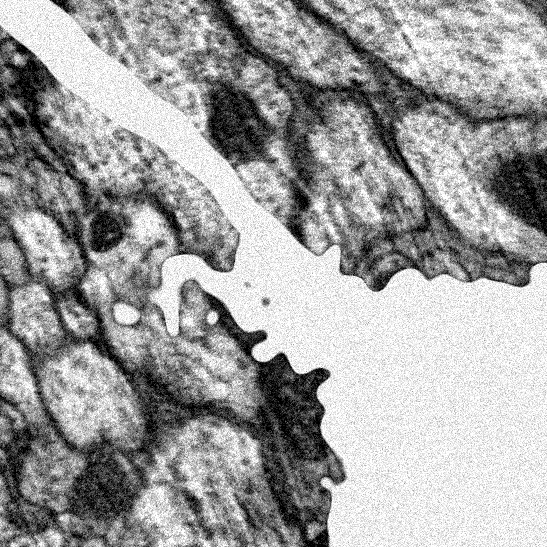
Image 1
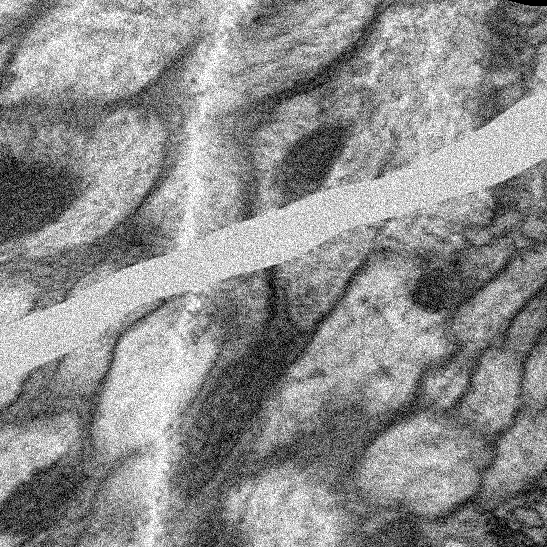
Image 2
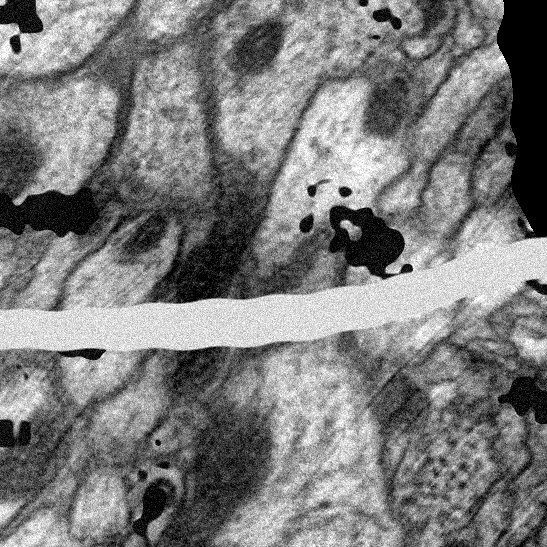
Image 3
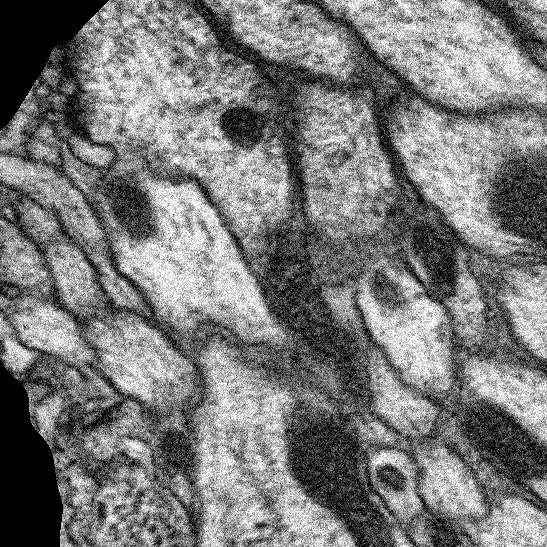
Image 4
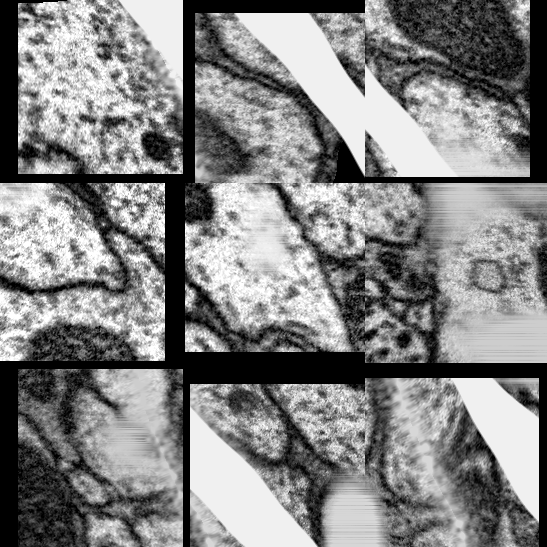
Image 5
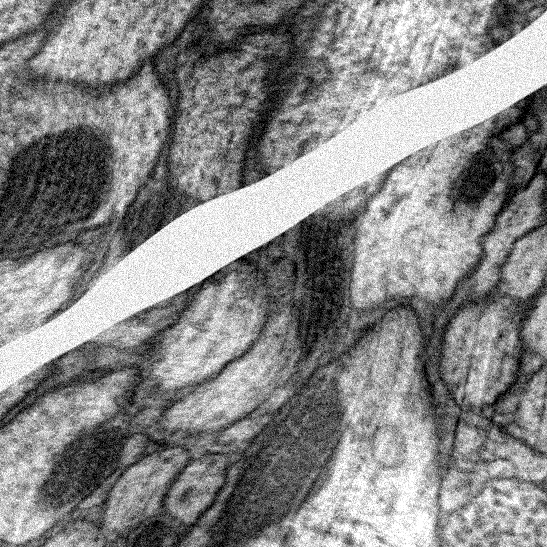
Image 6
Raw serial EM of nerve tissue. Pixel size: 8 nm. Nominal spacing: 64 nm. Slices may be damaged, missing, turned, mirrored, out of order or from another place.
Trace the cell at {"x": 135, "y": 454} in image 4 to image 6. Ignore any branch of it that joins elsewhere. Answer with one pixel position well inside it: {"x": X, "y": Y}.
{"x": 497, "y": 469}

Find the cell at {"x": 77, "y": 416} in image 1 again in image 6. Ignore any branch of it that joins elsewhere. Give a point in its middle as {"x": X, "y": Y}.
{"x": 480, "y": 349}

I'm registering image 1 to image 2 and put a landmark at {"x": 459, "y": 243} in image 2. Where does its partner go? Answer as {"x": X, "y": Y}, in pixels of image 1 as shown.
{"x": 79, "y": 172}

